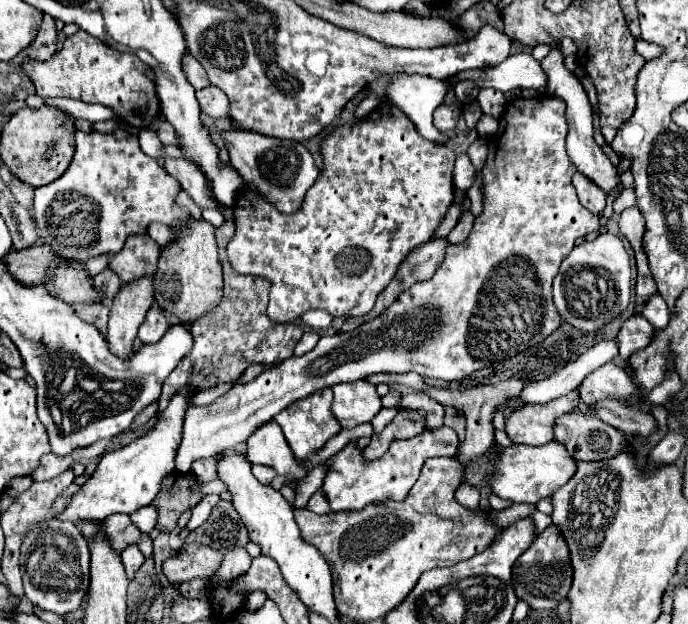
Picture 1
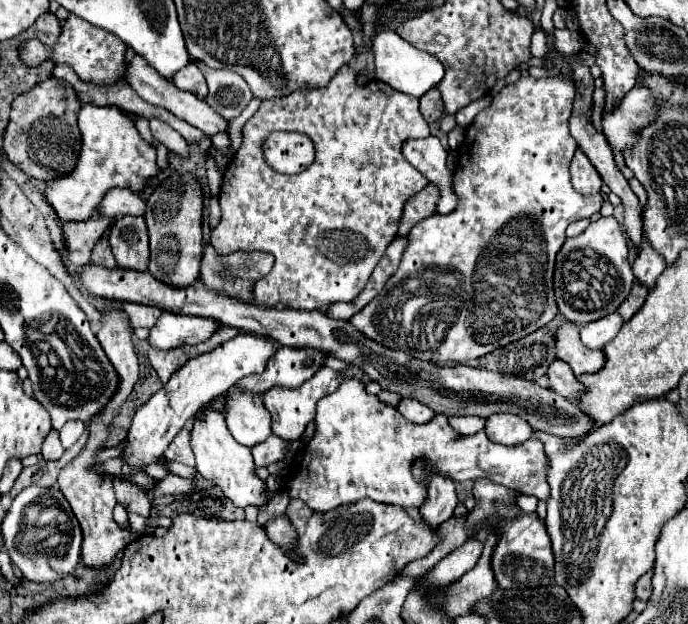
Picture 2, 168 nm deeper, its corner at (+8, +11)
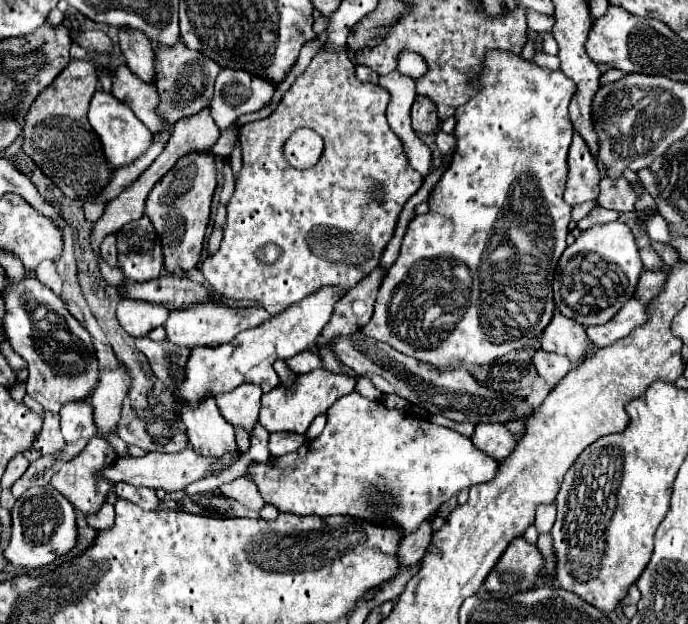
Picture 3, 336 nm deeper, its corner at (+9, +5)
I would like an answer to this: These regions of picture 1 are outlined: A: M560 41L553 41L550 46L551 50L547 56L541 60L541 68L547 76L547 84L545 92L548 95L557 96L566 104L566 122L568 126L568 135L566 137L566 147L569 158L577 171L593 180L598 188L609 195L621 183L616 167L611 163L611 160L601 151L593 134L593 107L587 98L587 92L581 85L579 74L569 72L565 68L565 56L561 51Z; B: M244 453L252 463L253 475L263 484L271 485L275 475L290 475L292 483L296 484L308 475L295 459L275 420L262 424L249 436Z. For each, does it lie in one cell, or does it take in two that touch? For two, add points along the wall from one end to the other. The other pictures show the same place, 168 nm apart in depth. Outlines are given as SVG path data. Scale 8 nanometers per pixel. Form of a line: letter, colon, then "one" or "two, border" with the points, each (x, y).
A: one
B: two, border (252, 465), (257, 463), (269, 465), (277, 474)

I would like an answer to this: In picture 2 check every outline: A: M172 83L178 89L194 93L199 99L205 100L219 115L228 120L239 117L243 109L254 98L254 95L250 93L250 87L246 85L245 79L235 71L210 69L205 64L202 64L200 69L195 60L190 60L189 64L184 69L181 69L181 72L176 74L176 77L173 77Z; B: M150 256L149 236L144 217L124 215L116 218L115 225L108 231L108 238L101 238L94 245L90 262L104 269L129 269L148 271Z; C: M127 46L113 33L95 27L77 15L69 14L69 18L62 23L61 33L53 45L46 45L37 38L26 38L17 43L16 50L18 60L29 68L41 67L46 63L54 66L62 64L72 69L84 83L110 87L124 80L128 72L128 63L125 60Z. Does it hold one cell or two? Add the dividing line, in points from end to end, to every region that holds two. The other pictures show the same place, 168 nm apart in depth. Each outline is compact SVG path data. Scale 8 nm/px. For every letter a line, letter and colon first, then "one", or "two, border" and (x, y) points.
A: two, border (201, 69), (207, 85), (207, 93), (204, 99)
B: two, border (108, 238), (107, 241), (114, 261), (118, 265)
C: one

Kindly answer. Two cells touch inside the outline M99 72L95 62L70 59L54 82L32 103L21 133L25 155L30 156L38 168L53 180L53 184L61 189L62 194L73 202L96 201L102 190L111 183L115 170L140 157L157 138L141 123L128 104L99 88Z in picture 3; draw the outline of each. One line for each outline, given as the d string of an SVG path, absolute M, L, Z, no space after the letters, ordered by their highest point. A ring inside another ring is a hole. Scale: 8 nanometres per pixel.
M70 59L54 82L38 95L35 103L32 103L21 133L25 155L30 156L35 164L38 164L38 168L53 180L53 184L61 189L62 194L73 202L96 201L102 190L111 183L115 172L115 169L110 167L110 162L106 160L100 137L92 129L87 117L91 99L100 86L99 72L100 69L95 62Z
M97 88L97 91L94 92L87 117L92 129L100 137L106 160L115 170L140 157L143 151L148 149L149 144L157 138L144 123L141 123L128 104L120 102L120 99L117 99L112 93L106 93L101 88Z

